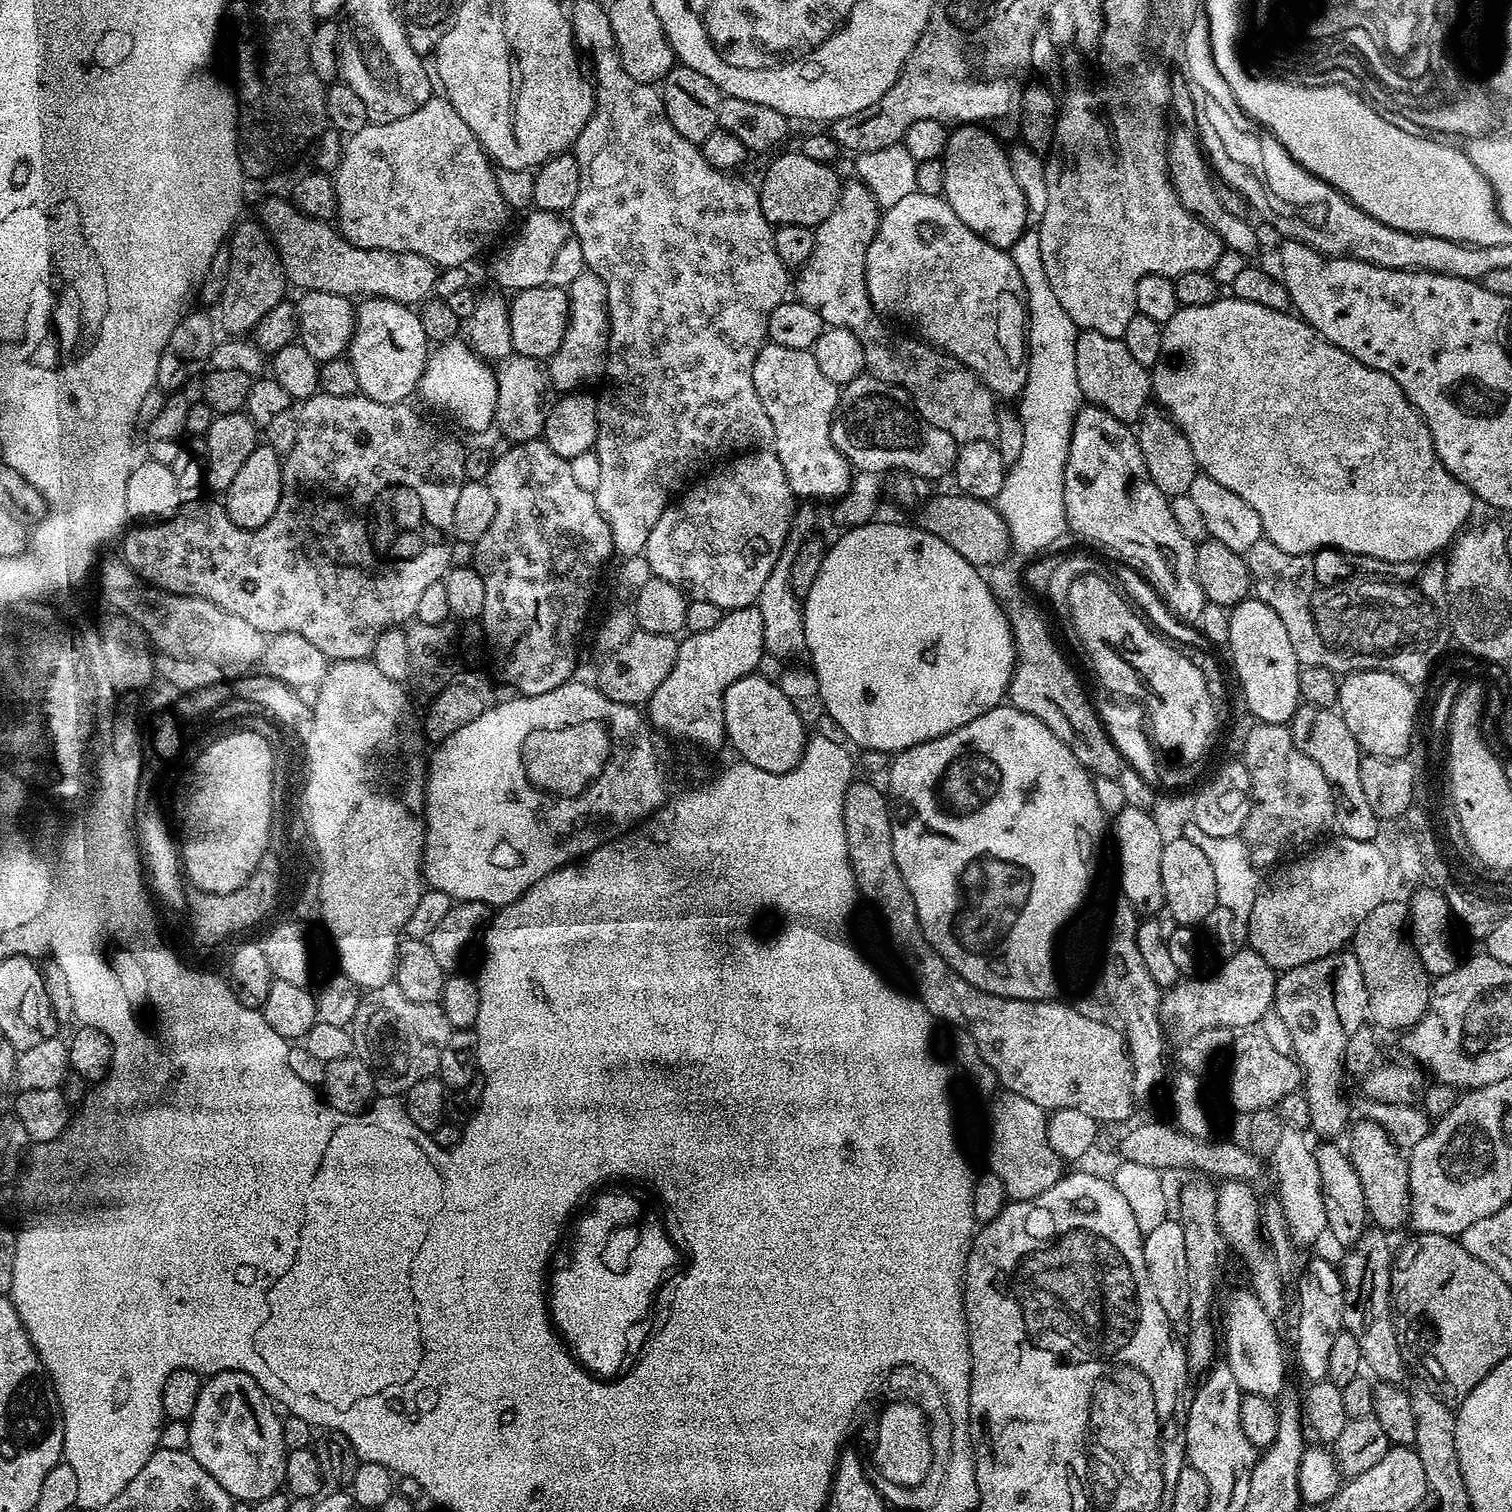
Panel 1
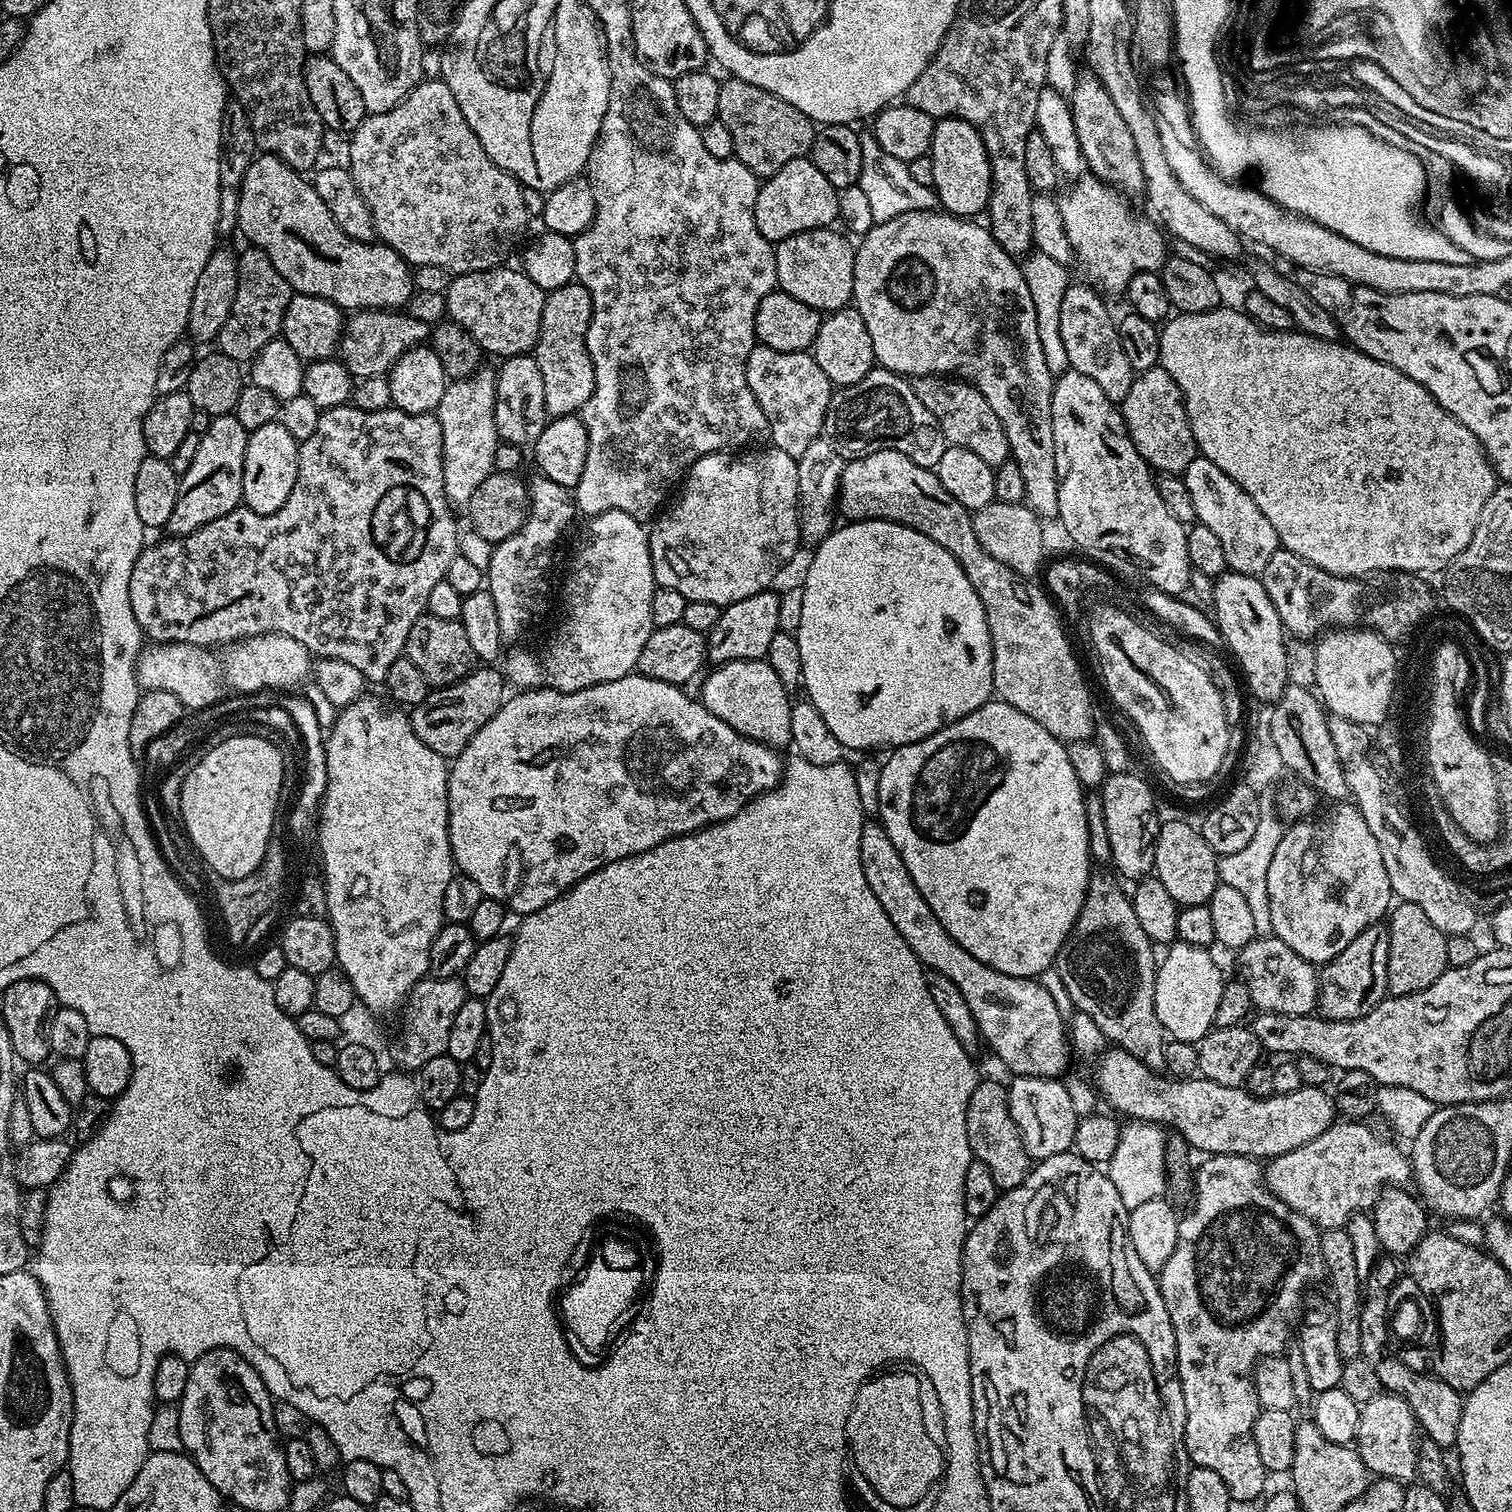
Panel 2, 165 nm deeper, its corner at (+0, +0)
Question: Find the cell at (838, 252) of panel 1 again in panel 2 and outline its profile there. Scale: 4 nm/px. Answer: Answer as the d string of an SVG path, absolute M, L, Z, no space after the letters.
M948 374L939 376L917 376L914 387L922 406L934 414L945 440L951 446L962 446L966 450L974 450L982 462L986 462L993 470L1010 458L1006 434L1002 430L1002 422L998 422L998 414L990 410L990 402L982 398L982 394L974 385L966 380L953 378Z

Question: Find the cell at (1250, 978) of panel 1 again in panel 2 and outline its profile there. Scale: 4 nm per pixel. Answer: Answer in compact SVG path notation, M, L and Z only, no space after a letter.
M1271 934L1257 935L1245 948L1239 949L1240 972L1250 990L1253 1005L1262 1012L1311 1016L1320 999L1320 977L1310 961L1302 959L1286 942Z

